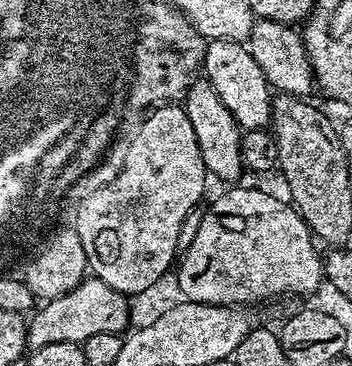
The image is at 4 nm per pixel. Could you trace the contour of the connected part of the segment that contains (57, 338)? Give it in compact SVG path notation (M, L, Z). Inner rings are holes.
M91 275L85 276L84 281L78 283L78 287L74 287L74 291L56 297L52 301L44 301L31 314L32 321L30 317L27 322L27 348L29 350L41 349L50 343L62 343L63 341L82 343L90 339L90 335L123 334L130 325L129 302L125 294L114 291L114 287L102 283L102 279Z

